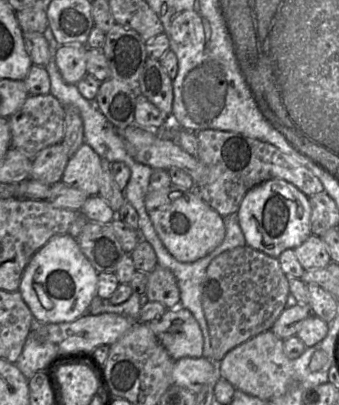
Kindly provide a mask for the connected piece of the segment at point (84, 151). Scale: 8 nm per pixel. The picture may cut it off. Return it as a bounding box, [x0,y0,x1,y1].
[61,143,101,196]

